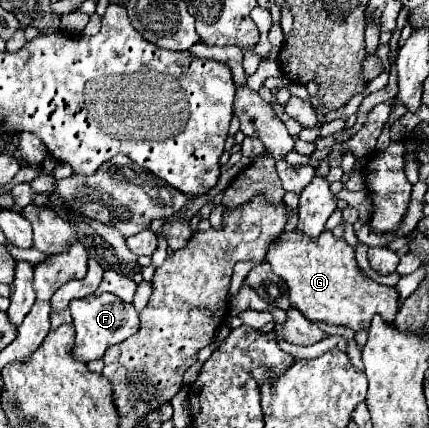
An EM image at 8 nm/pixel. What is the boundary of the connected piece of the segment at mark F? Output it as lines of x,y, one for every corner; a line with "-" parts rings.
100,294
100,296
86,296
82,300
72,300
70,314
74,320
74,330
76,330
74,356
82,362
100,360
108,346
124,342
128,336
132,336
140,328
138,312
134,310
134,306
122,302
114,294

